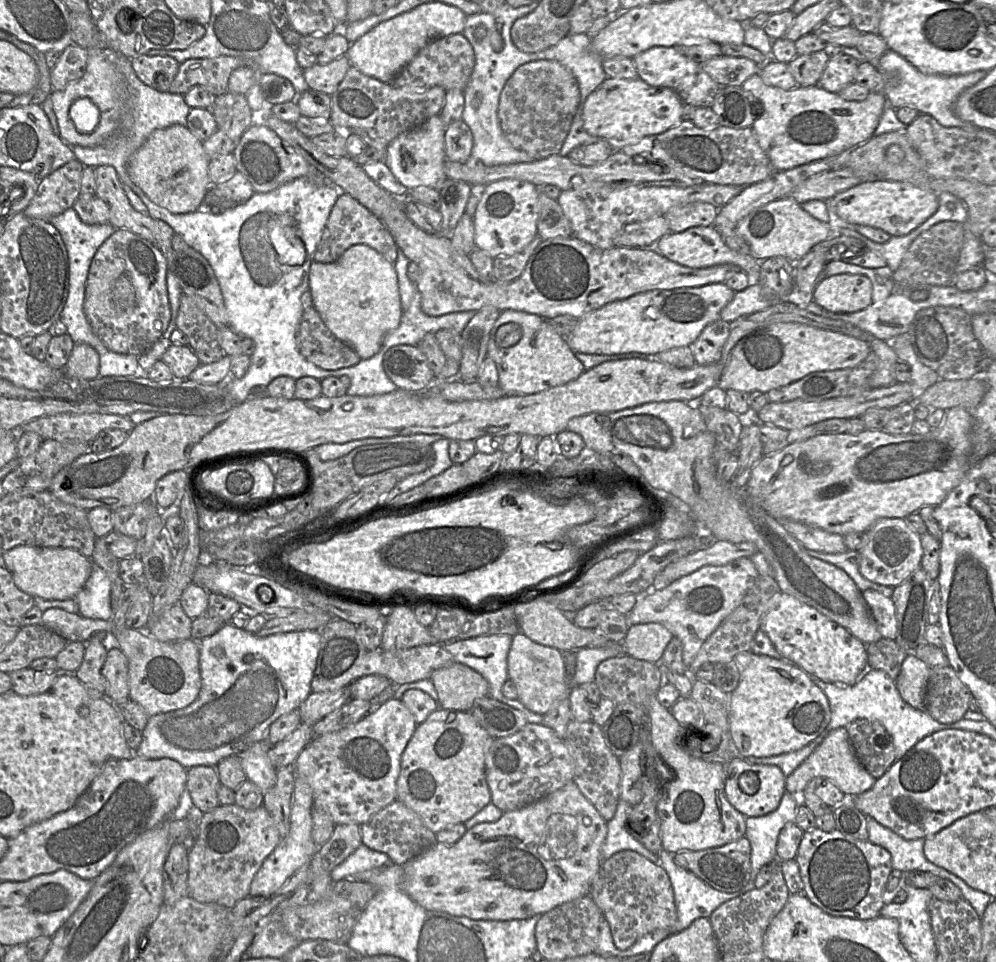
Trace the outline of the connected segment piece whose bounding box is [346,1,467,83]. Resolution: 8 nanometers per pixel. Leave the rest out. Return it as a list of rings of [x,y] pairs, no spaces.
[[[439,1],[421,4],[408,12],[381,22],[358,40],[346,53],[351,65],[361,73],[384,83],[394,81],[416,54],[433,38],[462,33],[466,14],[459,8]]]

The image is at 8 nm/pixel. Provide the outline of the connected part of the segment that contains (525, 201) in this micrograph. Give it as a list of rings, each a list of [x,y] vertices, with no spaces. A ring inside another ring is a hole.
[[[501,179],[483,187],[483,193],[474,214],[475,249],[484,251],[490,257],[511,256],[526,247],[537,235],[539,187],[518,179]]]

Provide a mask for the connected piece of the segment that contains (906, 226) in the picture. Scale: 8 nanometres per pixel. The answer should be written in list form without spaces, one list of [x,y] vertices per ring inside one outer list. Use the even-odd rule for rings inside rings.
[[[865,181],[826,200],[840,220],[849,225],[881,229],[891,236],[905,236],[924,223],[939,207],[938,195],[909,182]]]

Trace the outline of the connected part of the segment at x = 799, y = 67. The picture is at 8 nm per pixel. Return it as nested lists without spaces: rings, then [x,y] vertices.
[[[825,50],[807,55],[797,55],[788,63],[788,68],[798,87],[815,86],[819,84],[829,59]]]

